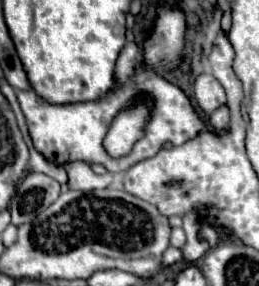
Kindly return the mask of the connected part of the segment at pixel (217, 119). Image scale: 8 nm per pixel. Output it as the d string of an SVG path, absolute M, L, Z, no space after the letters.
M221 107L219 111L213 111L211 117L209 117L209 121L211 121L211 127L213 127L215 131L225 131L225 129L229 129L229 121L231 121L229 109L227 109L227 107Z

